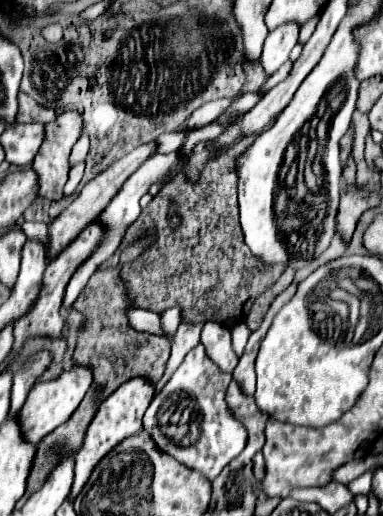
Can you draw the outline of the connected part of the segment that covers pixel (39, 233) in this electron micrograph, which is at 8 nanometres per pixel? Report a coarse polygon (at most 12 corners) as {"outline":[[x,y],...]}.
{"outline":[[24,222],[22,232],[28,240],[44,244],[48,260],[48,225]]}

